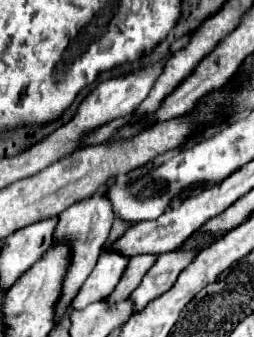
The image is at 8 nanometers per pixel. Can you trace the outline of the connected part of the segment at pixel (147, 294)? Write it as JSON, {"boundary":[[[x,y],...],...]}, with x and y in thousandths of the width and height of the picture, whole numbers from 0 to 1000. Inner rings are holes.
{"boundary":[[[661,745],[614,769],[614,780],[575,804],[551,846],[520,864],[520,929],[551,929],[575,905],[685,852],[709,804],[756,774],[756,757],[709,757],[709,745]]]}

